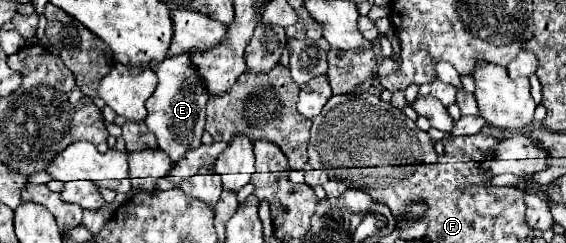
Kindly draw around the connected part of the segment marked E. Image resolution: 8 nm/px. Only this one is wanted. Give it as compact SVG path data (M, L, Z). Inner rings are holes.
M171 56L161 64L153 64L151 70L157 74L159 84L153 96L149 98L149 116L145 118L145 124L157 136L159 148L171 158L171 162L177 162L181 160L181 156L185 156L185 152L201 146L207 96L205 92L201 92L197 76L189 72L189 56Z

